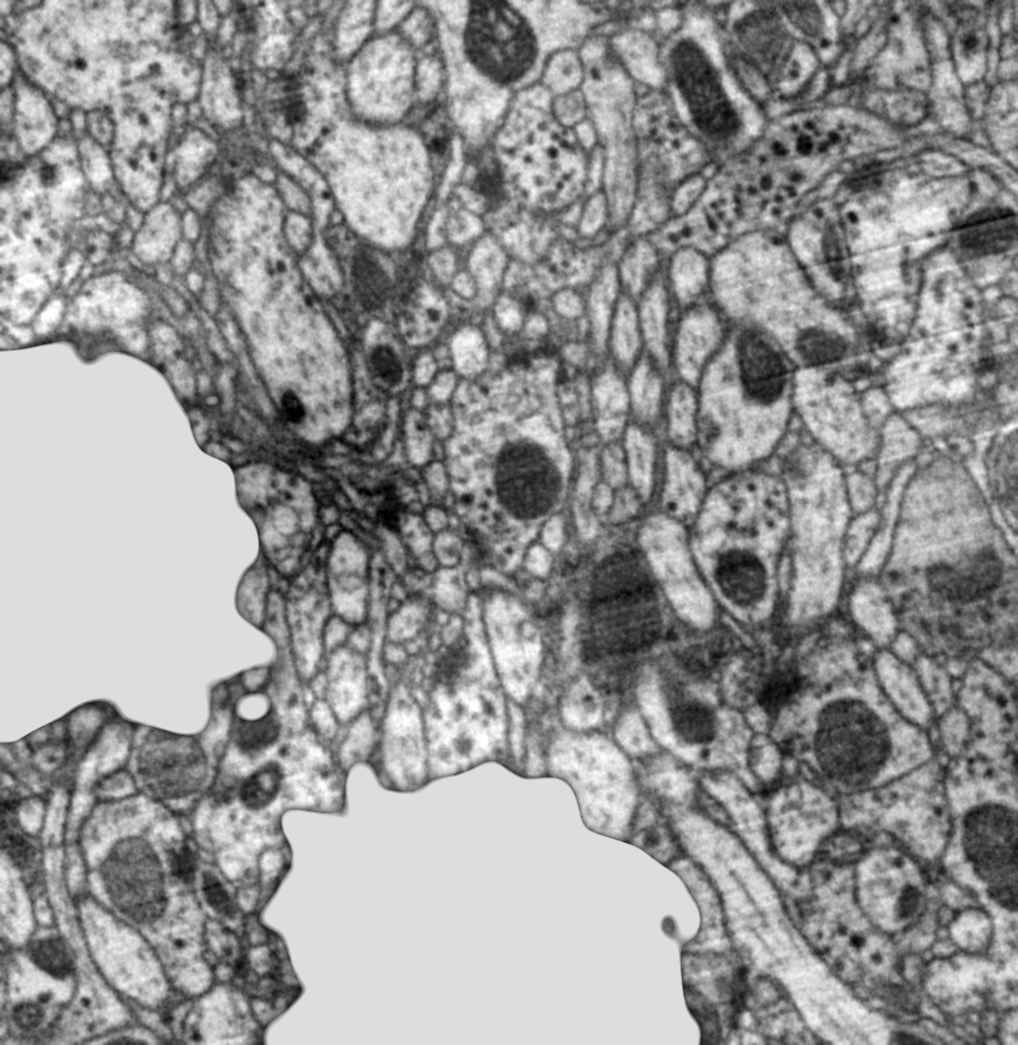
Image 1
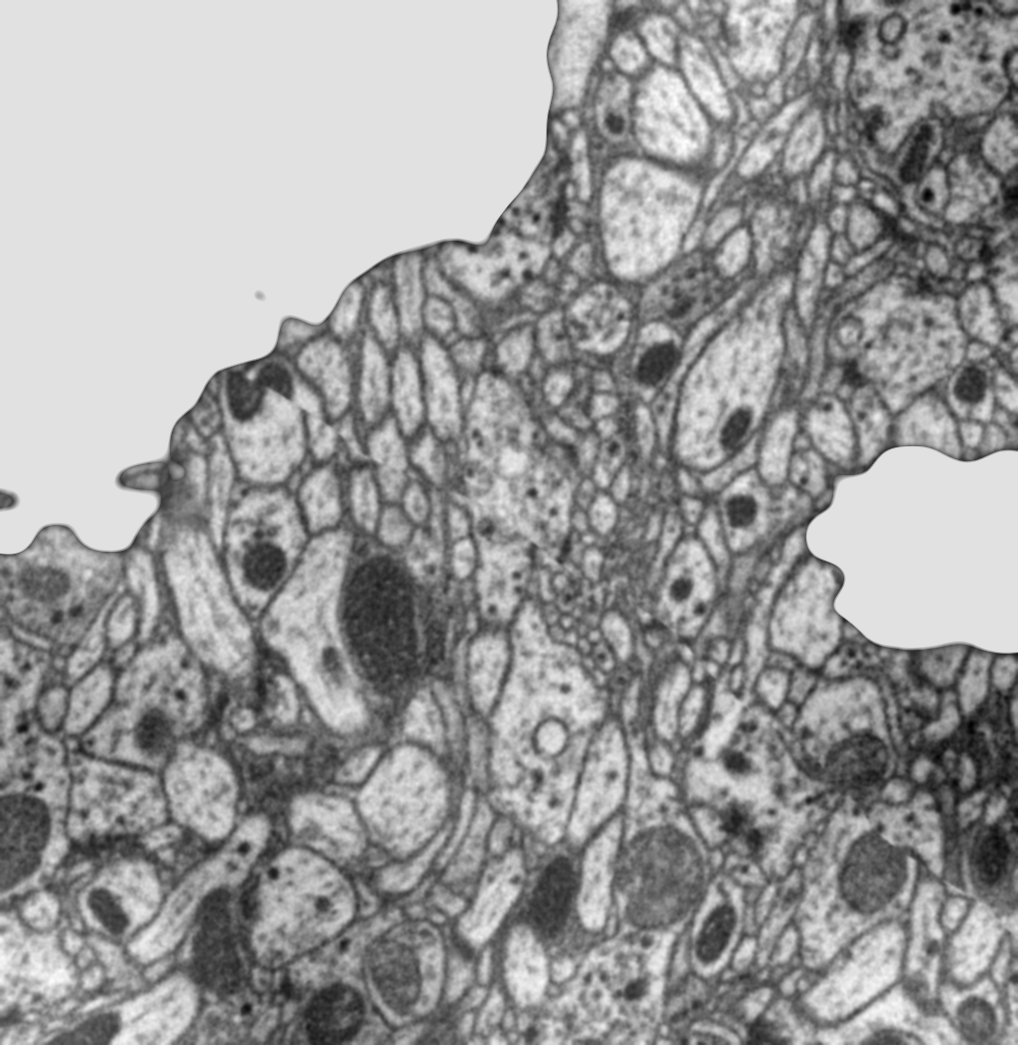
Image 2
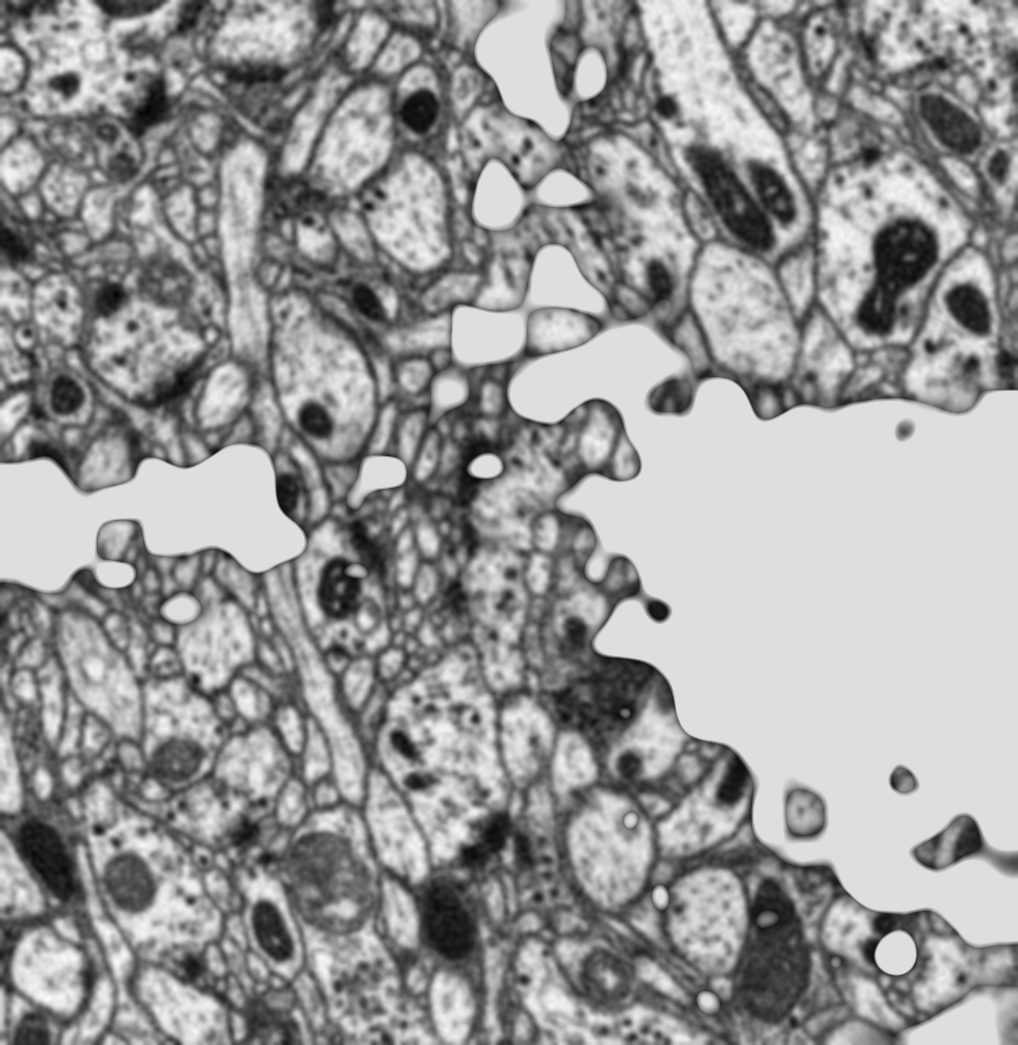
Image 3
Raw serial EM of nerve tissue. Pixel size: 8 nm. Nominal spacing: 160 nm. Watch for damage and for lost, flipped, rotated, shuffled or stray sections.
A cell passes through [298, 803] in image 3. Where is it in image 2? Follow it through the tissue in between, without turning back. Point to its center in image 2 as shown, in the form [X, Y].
[711, 827]

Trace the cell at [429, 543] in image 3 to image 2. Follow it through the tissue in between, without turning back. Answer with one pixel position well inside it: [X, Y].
[602, 515]

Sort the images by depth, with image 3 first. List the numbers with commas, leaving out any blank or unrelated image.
3, 2, 1

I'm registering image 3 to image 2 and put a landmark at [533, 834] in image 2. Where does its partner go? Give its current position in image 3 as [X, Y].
[460, 845]

